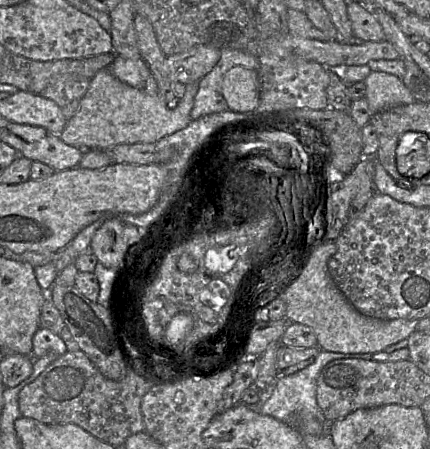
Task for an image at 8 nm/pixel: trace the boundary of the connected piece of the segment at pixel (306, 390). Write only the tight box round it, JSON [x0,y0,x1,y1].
[248,350,373,429]

